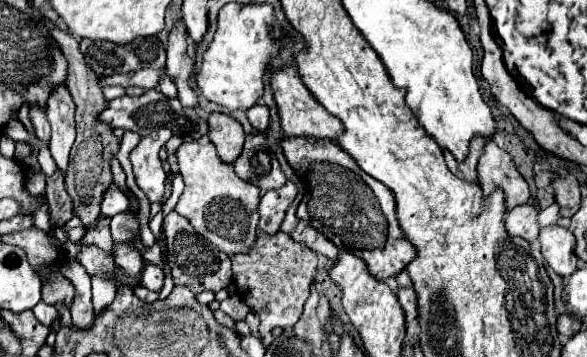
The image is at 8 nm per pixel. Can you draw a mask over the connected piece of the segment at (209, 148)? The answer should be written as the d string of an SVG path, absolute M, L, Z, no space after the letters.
M209 139L183 141L175 155L179 161L179 173L185 183L175 211L223 253L245 253L245 249L249 249L257 237L257 205L261 199L259 189L247 181L241 181L235 175L233 165L219 161L215 145Z

